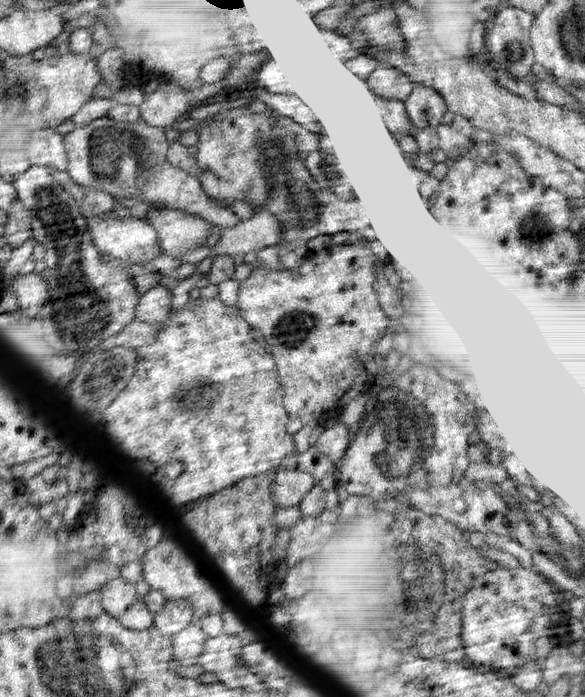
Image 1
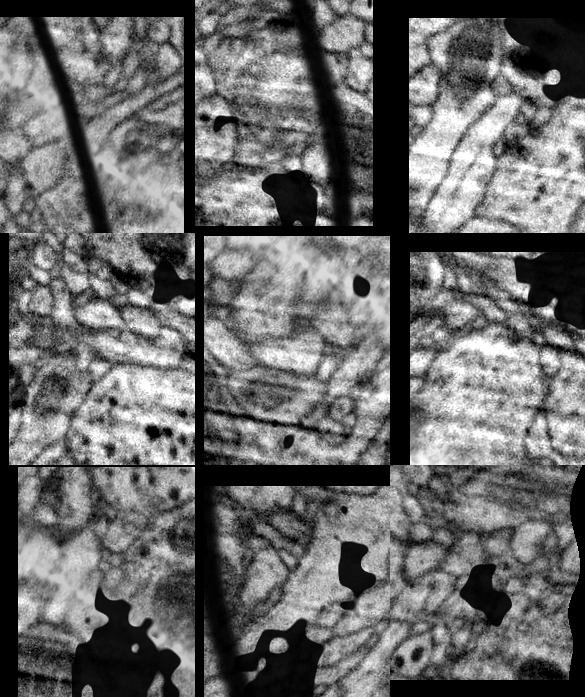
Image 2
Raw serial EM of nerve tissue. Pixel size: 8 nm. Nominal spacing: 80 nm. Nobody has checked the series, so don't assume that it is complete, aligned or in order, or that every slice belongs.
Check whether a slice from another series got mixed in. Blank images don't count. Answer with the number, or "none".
none

